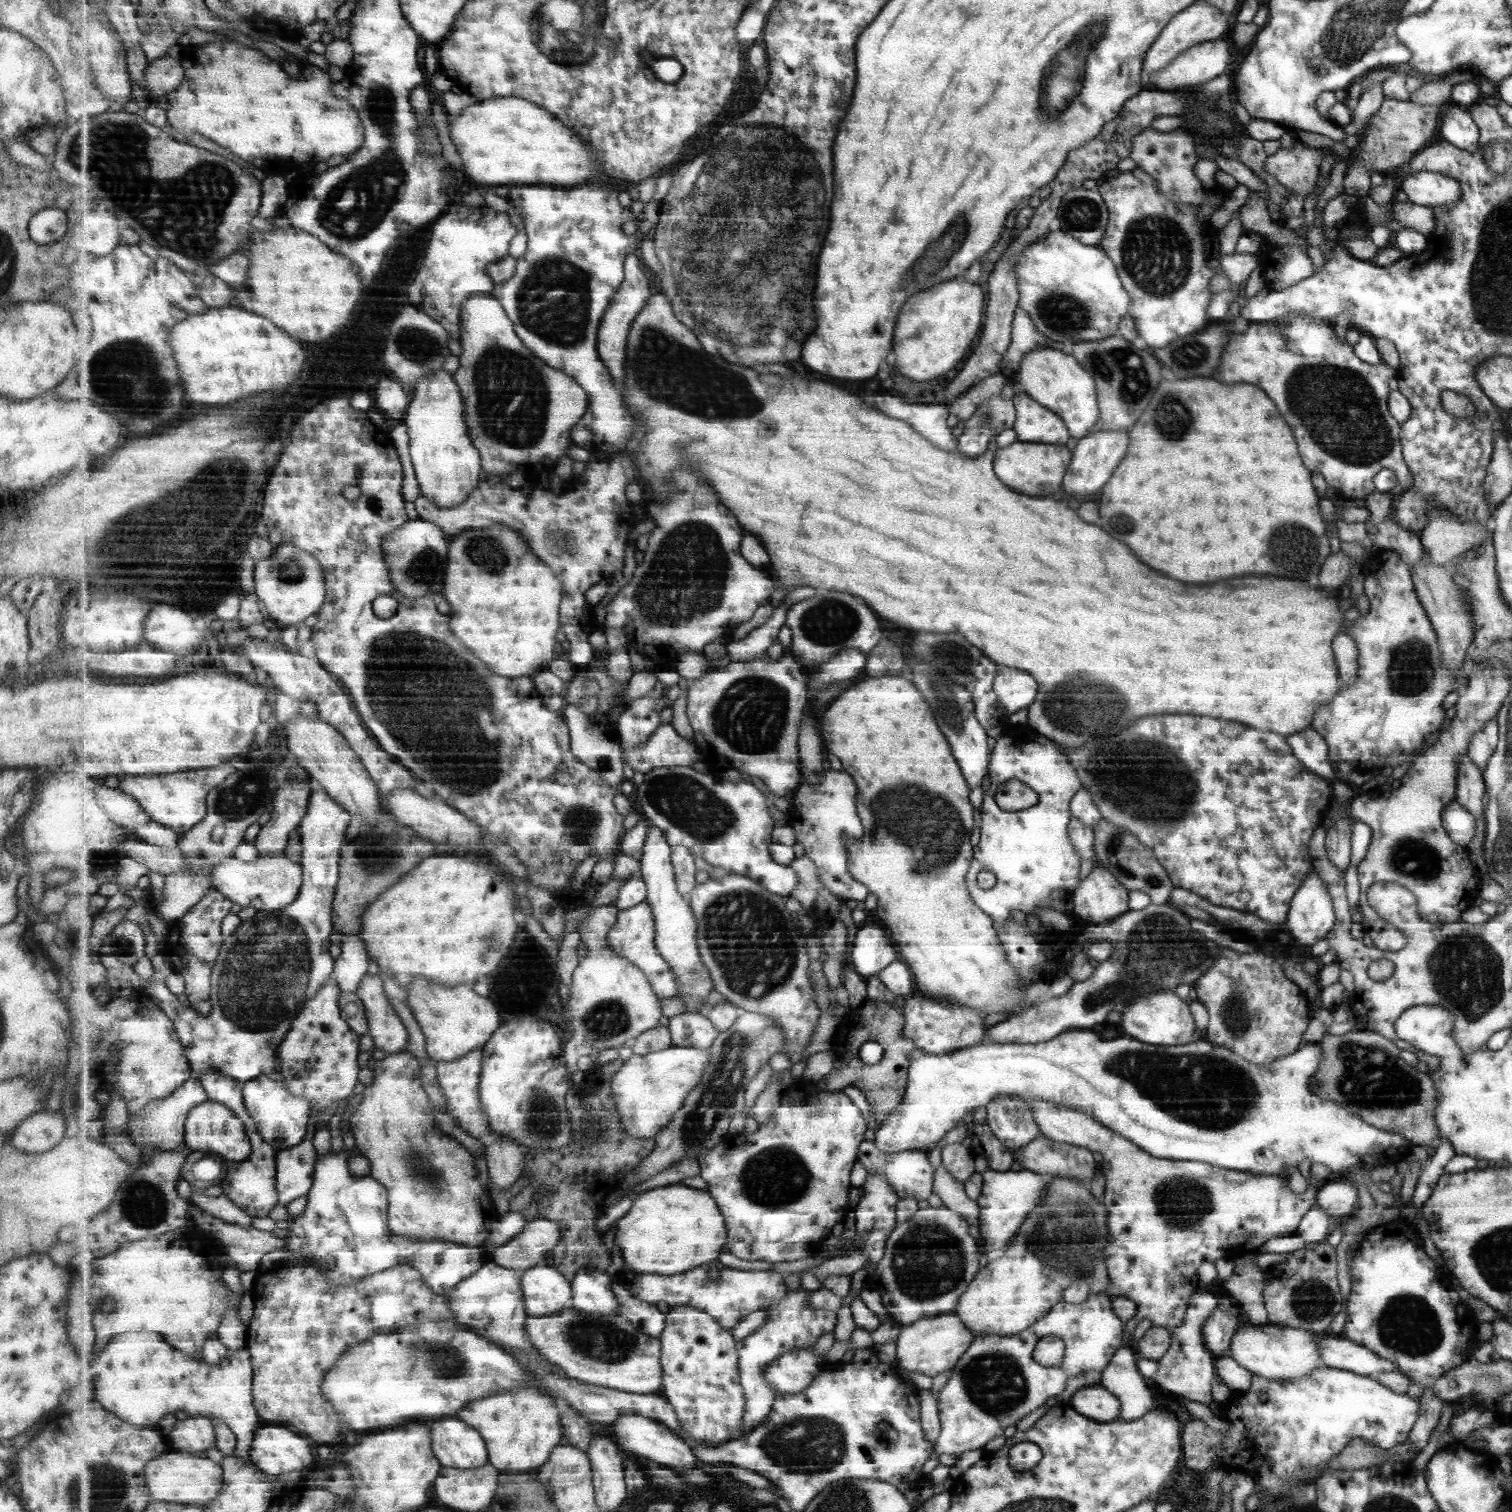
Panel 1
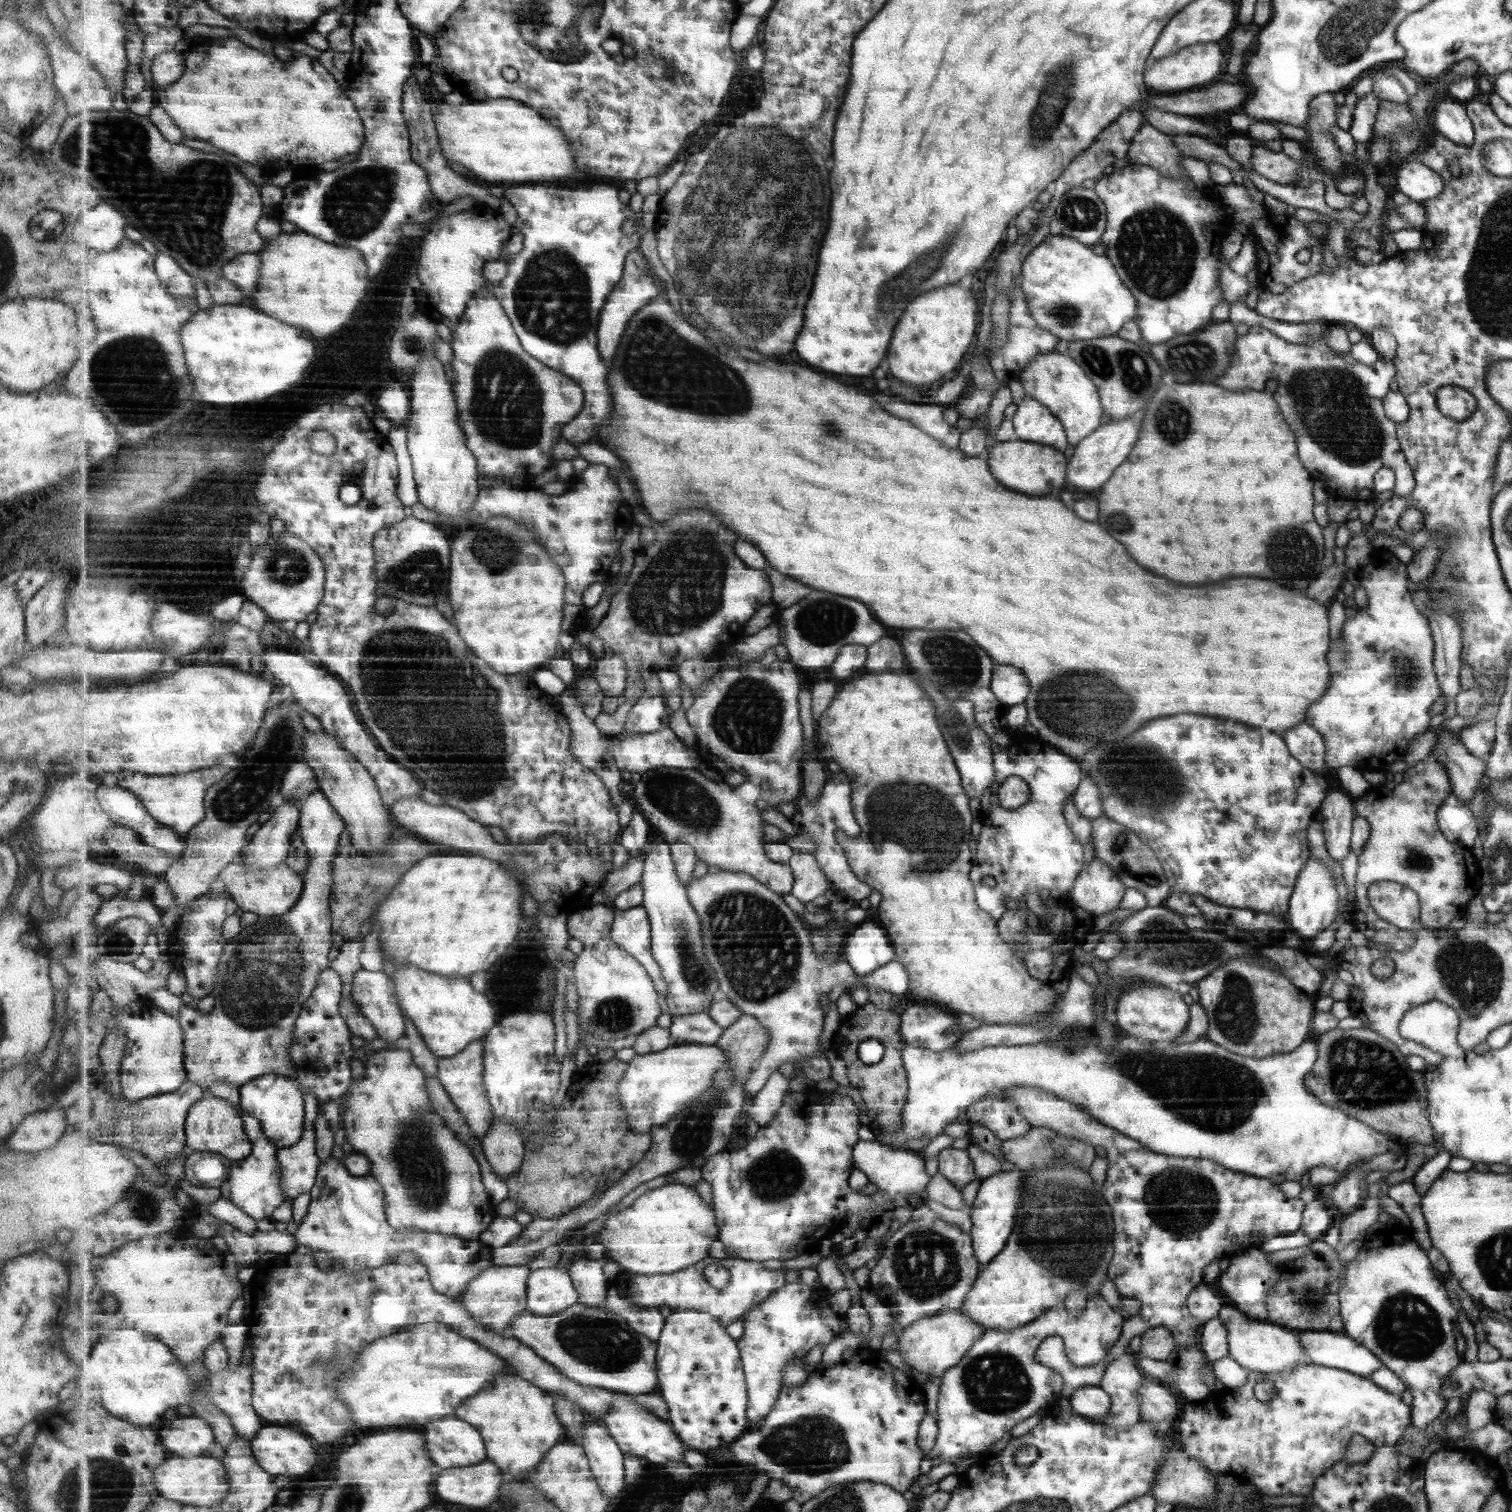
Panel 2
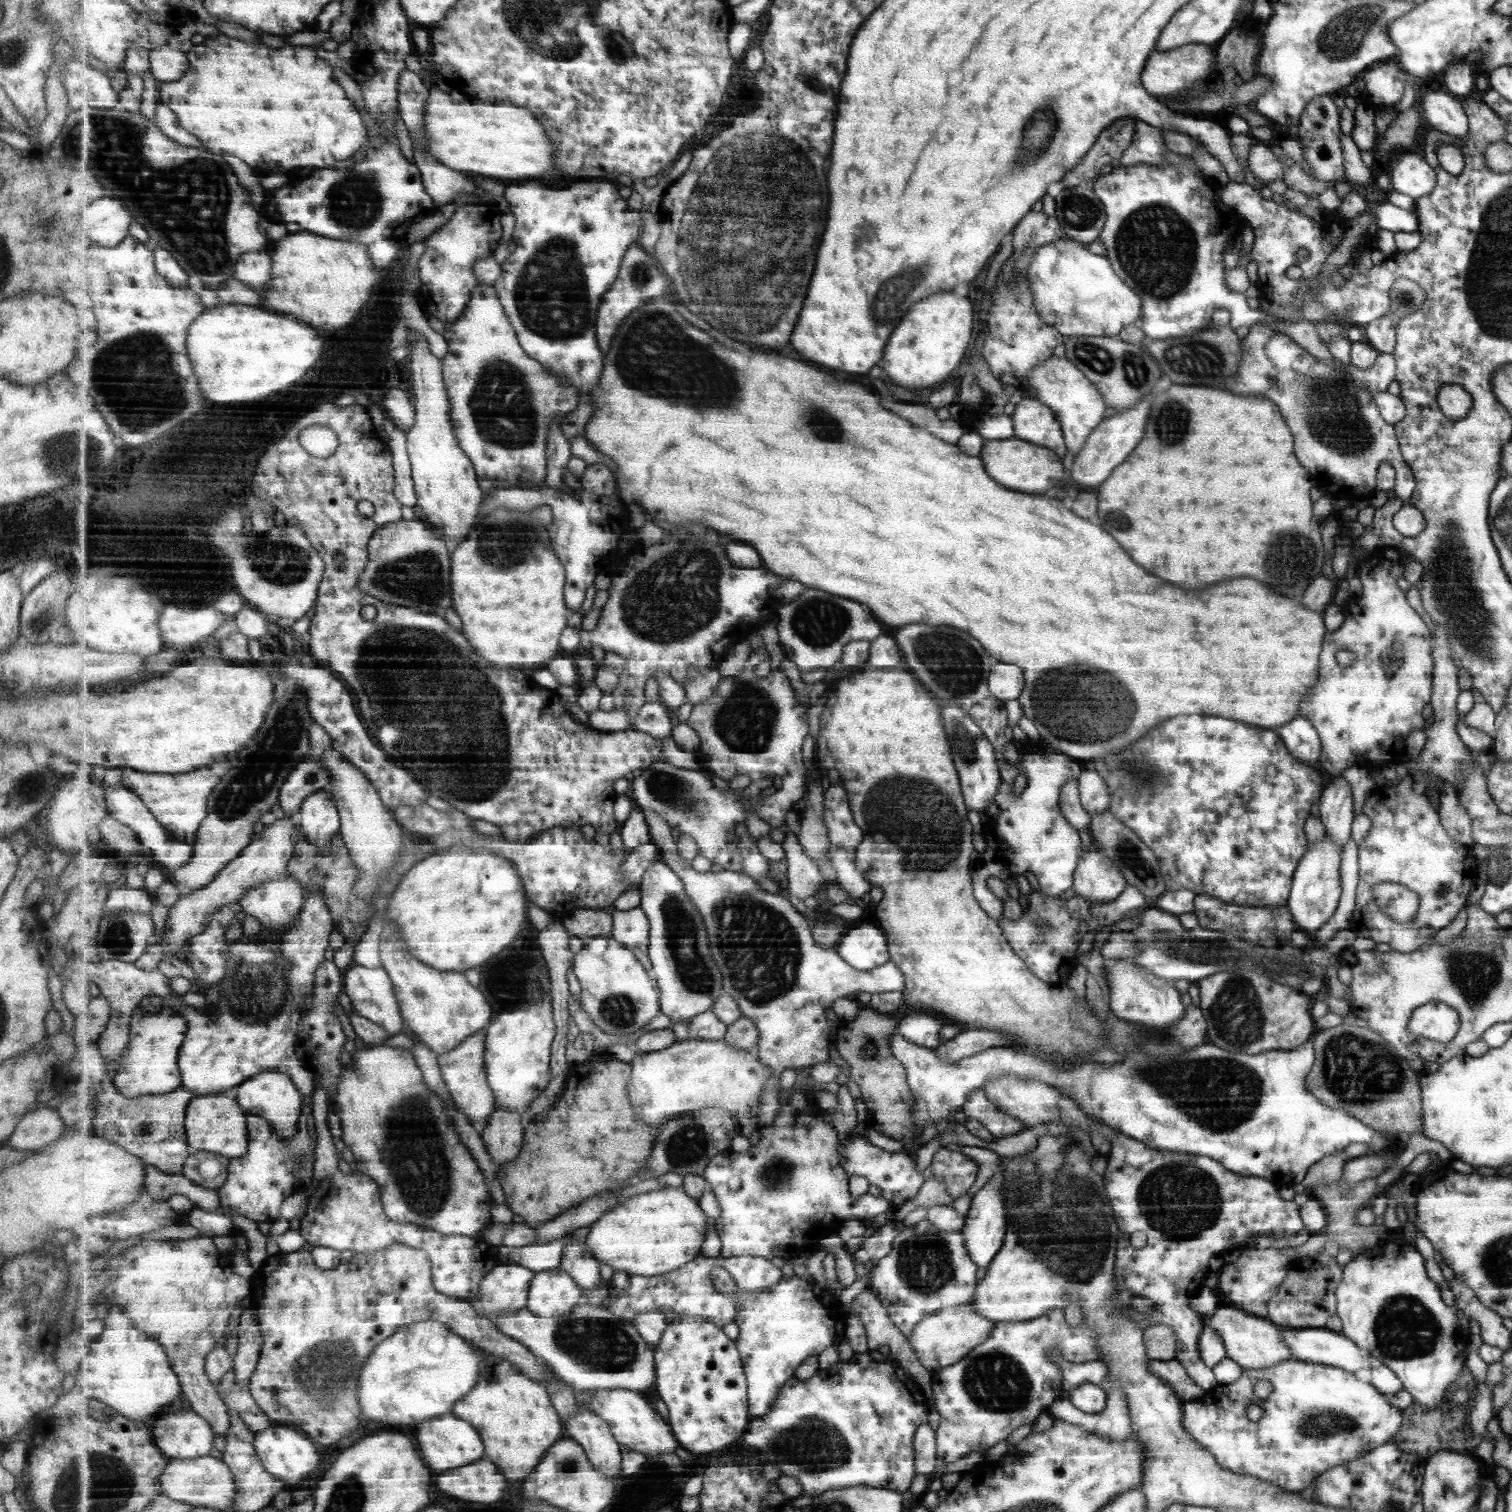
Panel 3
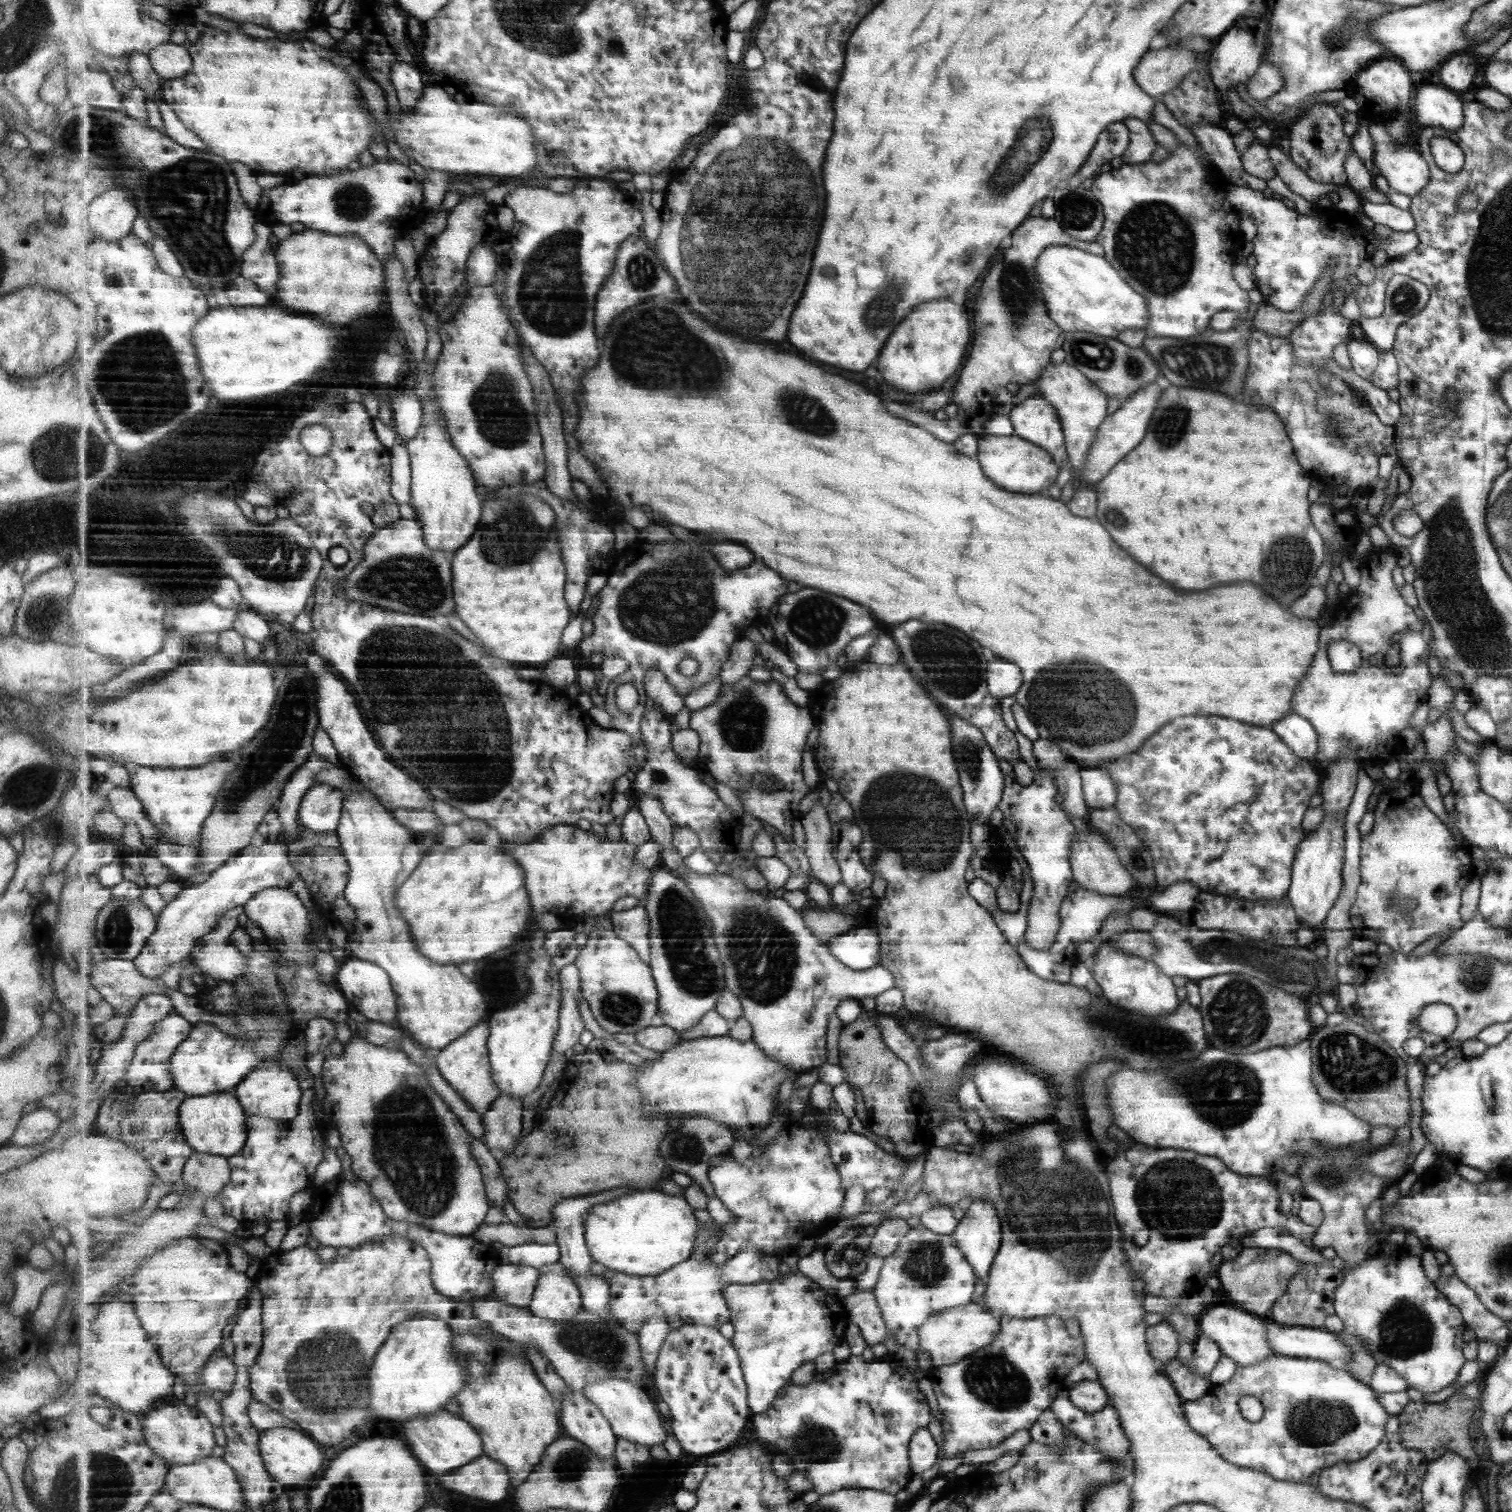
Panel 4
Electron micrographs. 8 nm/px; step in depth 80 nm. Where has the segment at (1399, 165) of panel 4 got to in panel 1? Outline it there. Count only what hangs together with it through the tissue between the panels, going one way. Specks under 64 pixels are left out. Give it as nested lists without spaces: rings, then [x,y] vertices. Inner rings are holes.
[[[1426,170],[1405,174],[1400,190],[1407,195],[1409,202],[1426,207],[1453,205],[1455,202],[1461,202],[1459,198],[1462,197],[1457,179]]]

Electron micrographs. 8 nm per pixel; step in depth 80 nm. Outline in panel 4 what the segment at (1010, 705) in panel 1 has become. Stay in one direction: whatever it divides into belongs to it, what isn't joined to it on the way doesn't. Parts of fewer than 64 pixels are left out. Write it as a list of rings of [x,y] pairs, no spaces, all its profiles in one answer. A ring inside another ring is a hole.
[[[989,656],[986,671],[986,688],[995,698],[1011,696],[1023,687],[1021,670],[1015,663]]]

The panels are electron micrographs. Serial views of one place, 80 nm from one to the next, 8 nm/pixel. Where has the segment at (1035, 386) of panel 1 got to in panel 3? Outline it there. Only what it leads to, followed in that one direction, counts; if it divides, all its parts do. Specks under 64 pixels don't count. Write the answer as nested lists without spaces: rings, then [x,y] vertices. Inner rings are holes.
[[[1052,355],[1046,361],[1038,364],[1031,370],[1029,380],[1019,388],[1027,391],[1029,398],[1050,407],[1061,423],[1066,450],[1069,450],[1073,457],[1086,444],[1090,433],[1105,420],[1103,410],[1105,410],[1106,403],[1102,394],[1078,367],[1067,362],[1063,357]]]

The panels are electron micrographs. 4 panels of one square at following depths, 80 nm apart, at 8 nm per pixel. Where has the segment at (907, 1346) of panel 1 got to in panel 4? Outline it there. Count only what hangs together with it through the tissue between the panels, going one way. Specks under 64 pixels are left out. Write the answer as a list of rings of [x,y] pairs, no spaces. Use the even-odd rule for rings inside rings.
[[[970,1303],[931,1316],[918,1329],[919,1352],[927,1352],[931,1367],[952,1365],[990,1344],[1000,1332],[1000,1318],[980,1305]]]

